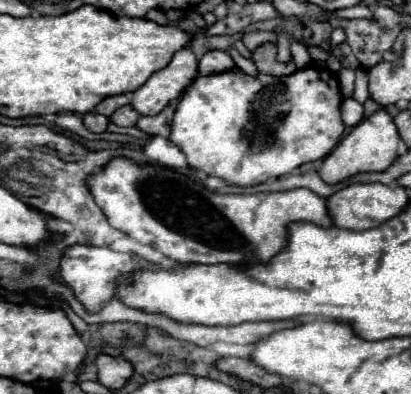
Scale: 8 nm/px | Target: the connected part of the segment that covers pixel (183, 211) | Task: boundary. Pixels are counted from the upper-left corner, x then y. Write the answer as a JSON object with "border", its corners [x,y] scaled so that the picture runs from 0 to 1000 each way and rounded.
{"border":[[[311,398],[268,404],[238,439],[214,444],[209,464],[277,581],[384,632],[428,668],[642,668],[691,632],[710,561],[808,571],[788,505],[754,480],[535,495],[428,429],[331,414]]]}

